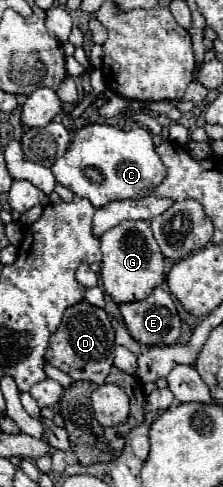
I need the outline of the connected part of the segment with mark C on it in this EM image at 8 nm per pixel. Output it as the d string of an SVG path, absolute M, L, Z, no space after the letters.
M90 124L74 134L66 154L54 162L52 174L56 182L100 208L112 200L148 196L166 178L166 166L154 152L152 134L146 128L120 130L108 124Z

